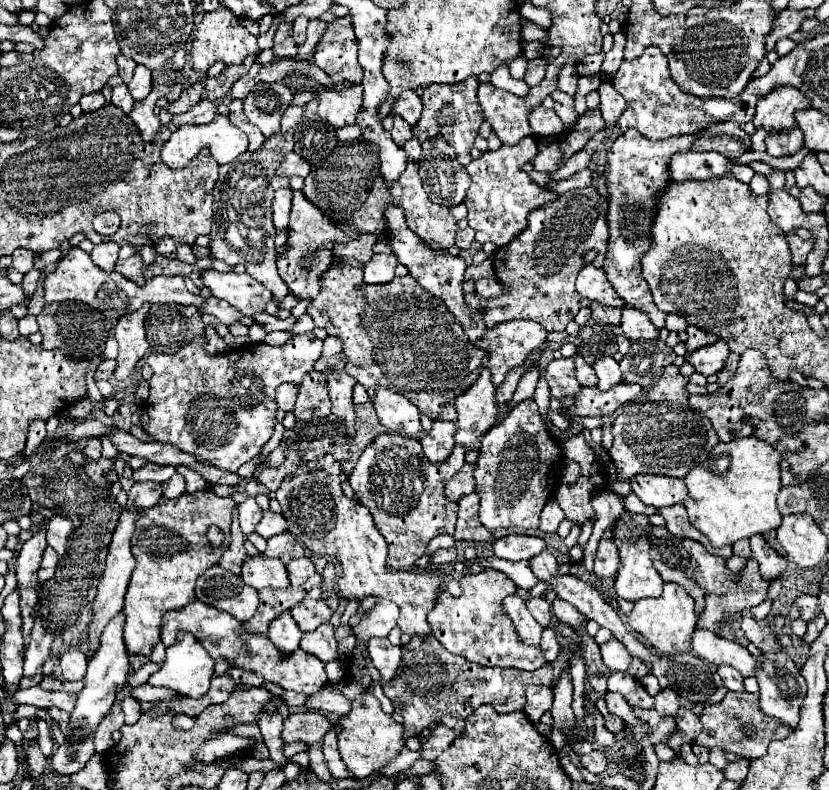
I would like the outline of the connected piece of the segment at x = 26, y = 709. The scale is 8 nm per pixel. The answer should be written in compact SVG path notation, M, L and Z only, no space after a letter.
M19 705L17 711L15 712L15 717L17 719L21 718L50 718L45 709L41 709L32 705Z

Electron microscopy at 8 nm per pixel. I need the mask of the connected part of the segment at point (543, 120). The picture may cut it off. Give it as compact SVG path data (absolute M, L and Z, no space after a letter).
M535 107L533 111L529 111L529 123L533 129L535 137L557 137L563 133L563 123L557 117L555 111L549 111L545 107Z

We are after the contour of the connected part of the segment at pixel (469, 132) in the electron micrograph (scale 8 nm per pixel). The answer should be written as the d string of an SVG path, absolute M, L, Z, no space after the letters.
M470 76L460 83L453 85L431 85L427 89L429 95L421 95L423 99L423 113L417 125L413 125L413 135L419 143L431 137L445 137L449 145L453 145L455 155L459 157L459 163L465 167L471 161L471 147L475 137L479 135L479 125L485 121L483 111L477 103L477 90L479 81L477 76Z

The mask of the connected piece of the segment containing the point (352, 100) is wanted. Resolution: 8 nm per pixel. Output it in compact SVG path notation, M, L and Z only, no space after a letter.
M361 85L345 89L343 93L331 93L331 91L319 93L319 115L327 119L333 127L353 125L361 107L363 107Z

